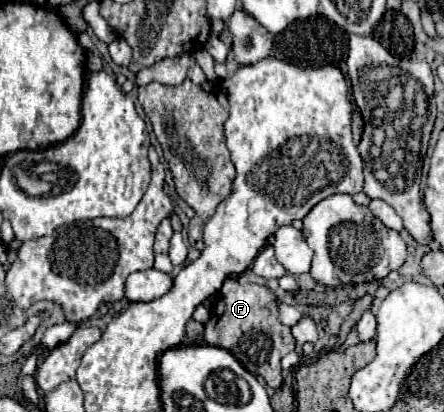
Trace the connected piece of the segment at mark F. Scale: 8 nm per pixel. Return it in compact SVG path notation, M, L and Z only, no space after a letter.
M227 278L223 283L220 292L218 292L218 302L214 304L214 314L210 318L210 322L204 324L204 334L202 334L202 344L206 346L218 346L228 350L250 374L254 376L262 376L264 382L278 390L282 386L282 378L280 378L280 360L282 356L286 356L288 352L292 352L296 348L294 338L290 334L288 326L282 326L278 320L278 306L280 300L278 296L268 288L268 286L260 286L260 284L240 284L235 278Z

